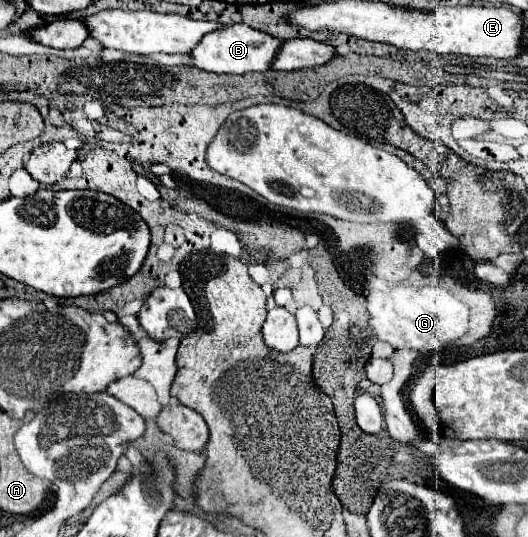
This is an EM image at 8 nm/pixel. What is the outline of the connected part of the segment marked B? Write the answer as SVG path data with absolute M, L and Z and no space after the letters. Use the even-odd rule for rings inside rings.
M229 25L203 35L197 47L189 53L189 57L193 59L191 65L195 65L201 71L243 75L251 71L267 71L271 67L271 57L275 57L275 53L279 51L279 45L279 39L273 39L263 31L251 29L247 25Z

